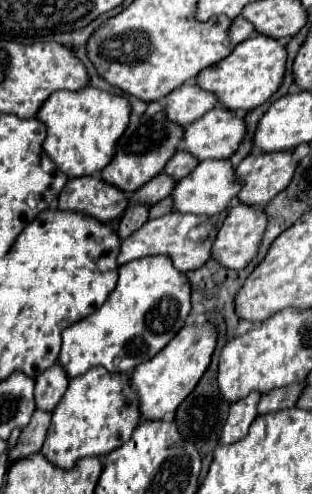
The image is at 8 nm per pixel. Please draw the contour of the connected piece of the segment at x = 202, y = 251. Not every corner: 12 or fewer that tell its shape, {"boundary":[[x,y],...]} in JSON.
{"boundary":[[171,211],[121,243],[119,265],[169,255],[187,273],[211,257],[207,215]]}

